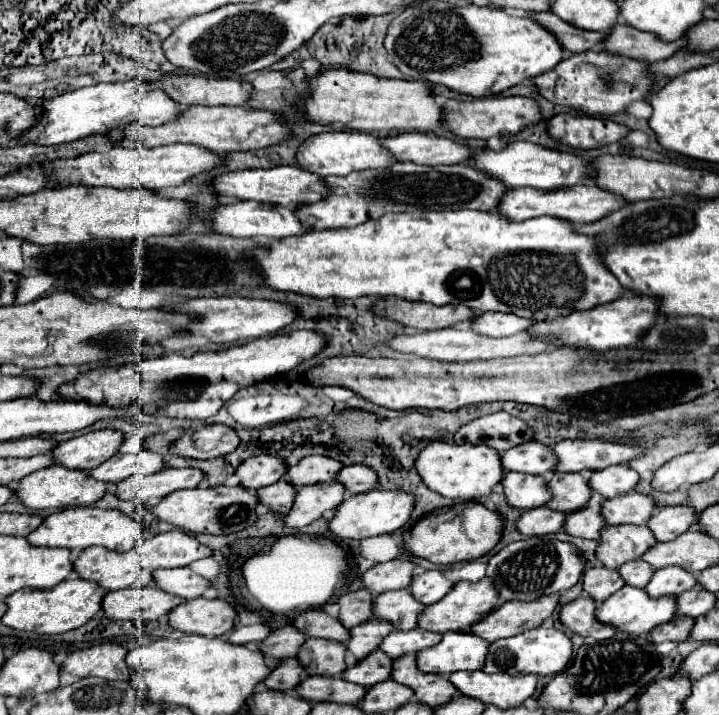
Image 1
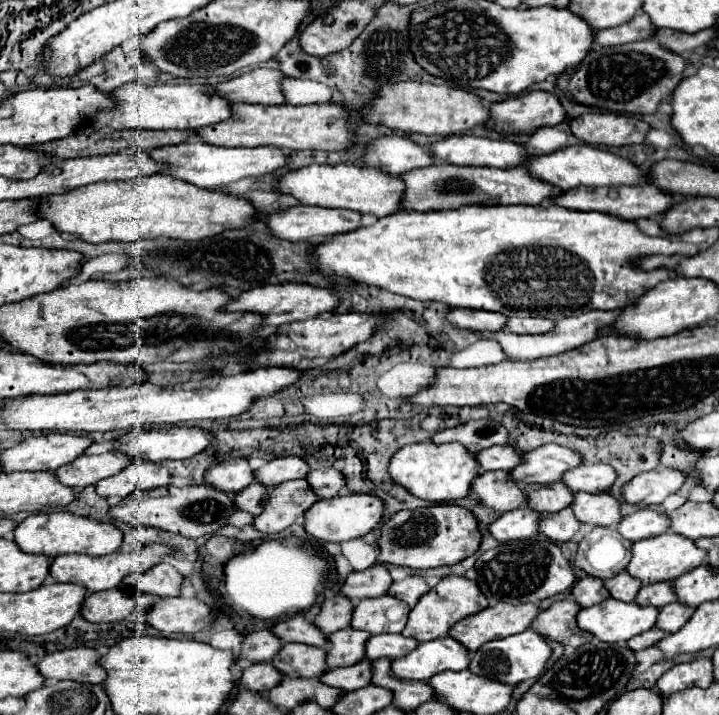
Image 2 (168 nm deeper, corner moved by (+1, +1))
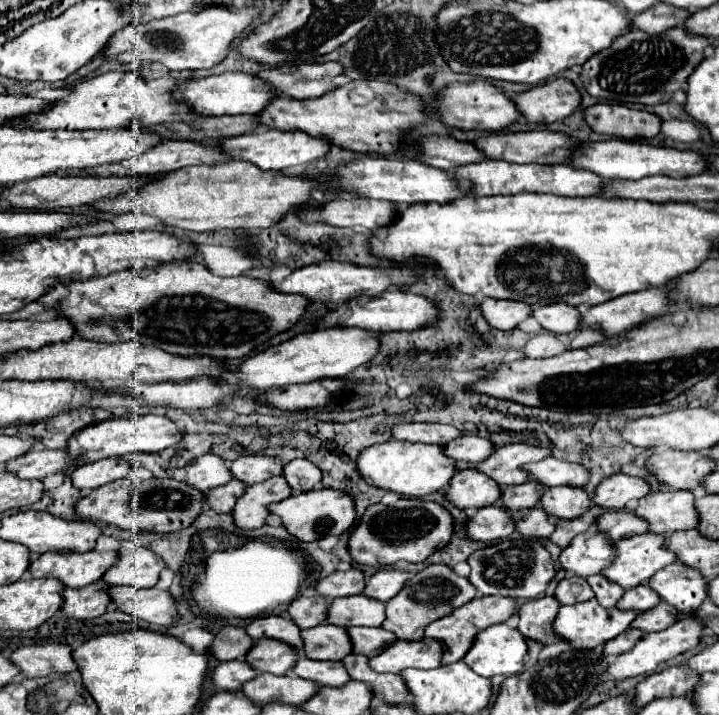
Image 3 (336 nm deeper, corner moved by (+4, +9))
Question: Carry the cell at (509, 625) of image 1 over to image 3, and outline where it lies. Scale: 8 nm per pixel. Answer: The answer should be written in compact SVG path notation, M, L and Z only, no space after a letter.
M478 596L474 602L468 602L466 606L454 610L454 614L448 614L446 618L440 618L438 622L432 622L426 626L426 636L438 638L446 646L446 664L458 662L466 656L466 652L472 648L472 642L478 632L486 630L488 626L506 622L516 612L516 600L504 598L504 596Z

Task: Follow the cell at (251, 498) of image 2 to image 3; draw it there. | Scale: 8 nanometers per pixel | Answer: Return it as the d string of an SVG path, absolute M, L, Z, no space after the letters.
M232 480L226 486L218 486L208 492L208 506L216 512L232 512L236 500L246 492L246 484Z

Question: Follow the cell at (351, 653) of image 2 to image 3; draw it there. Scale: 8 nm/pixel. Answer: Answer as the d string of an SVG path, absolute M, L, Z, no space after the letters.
M320 624L302 630L304 654L312 660L342 660L352 654L352 640L344 626Z

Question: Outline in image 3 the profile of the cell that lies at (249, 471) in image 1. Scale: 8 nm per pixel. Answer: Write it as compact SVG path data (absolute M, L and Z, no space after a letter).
M204 454L196 458L190 466L186 466L186 472L188 472L186 482L190 482L190 486L198 490L218 488L234 478L228 468L228 462L216 454Z

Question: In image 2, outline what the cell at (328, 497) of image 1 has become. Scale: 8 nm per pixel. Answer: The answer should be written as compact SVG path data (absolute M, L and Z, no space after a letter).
M305 480L281 482L281 486L269 488L269 498L263 512L255 516L253 526L263 534L275 534L289 528L303 512L317 502L317 496Z

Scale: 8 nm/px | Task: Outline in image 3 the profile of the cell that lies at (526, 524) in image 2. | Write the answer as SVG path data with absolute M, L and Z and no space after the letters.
M486 506L468 518L468 538L484 544L504 540L516 532L510 512L502 506Z

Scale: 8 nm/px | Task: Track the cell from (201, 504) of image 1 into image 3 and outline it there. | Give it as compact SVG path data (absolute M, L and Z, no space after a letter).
M128 478L110 482L76 504L76 512L94 522L108 522L124 530L132 532L178 532L188 526L202 514L206 506L206 494L196 490L186 482L178 482L174 478L150 478L140 484L132 484Z

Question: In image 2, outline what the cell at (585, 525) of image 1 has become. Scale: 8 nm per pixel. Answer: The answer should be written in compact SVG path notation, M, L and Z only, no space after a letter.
M569 508L555 514L543 514L539 522L539 534L545 534L553 542L569 542L579 530L581 522Z

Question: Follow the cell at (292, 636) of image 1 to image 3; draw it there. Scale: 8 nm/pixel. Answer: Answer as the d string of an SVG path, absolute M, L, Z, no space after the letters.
M226 626L216 634L210 652L218 660L240 660L240 658L246 658L252 646L254 646L254 640L248 636L244 628Z

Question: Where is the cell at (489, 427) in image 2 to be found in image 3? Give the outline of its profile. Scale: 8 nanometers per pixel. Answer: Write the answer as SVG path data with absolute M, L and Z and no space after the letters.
M398 424L392 428L392 436L408 442L446 446L448 442L460 438L462 432L448 424Z

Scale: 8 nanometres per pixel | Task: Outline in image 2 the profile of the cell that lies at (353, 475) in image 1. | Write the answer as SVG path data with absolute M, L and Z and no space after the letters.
M317 468L311 470L305 480L309 482L309 488L317 494L317 498L333 498L343 494L345 490L345 478L335 468Z

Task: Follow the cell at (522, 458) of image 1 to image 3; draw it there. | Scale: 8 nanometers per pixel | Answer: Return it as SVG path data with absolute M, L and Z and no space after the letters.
M464 434L462 438L456 438L446 446L446 454L450 454L450 458L466 462L484 462L486 458L490 458L490 454L494 454L494 450L496 446L490 440L474 434Z

